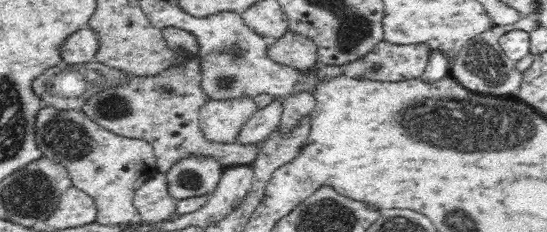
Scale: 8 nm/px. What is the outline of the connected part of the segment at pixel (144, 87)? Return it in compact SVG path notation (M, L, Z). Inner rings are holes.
M175 27L164 28L162 33L169 48L179 54L177 65L159 76L133 75L127 85L103 89L89 98L82 112L111 132L152 144L159 173L167 173L177 160L187 156L214 156L227 167L252 166L260 151L259 142L211 143L200 129L200 109L213 99L202 89L203 69L201 59L197 57L201 46L197 43L197 37Z

